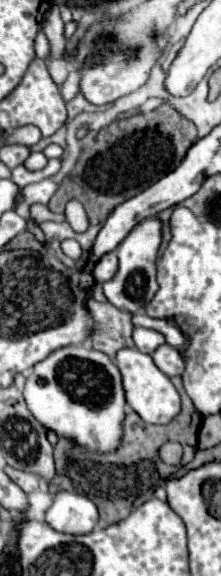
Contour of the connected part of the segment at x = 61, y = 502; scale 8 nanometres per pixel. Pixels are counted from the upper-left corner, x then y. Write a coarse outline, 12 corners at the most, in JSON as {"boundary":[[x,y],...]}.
{"boundary":[[59,492],[47,524],[65,534],[89,534],[97,506],[77,492]]}

